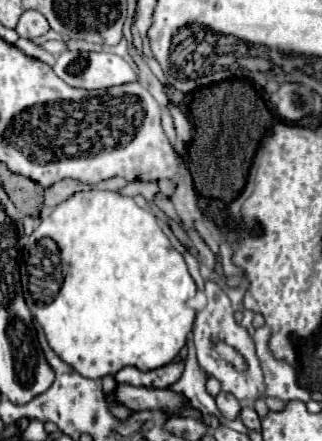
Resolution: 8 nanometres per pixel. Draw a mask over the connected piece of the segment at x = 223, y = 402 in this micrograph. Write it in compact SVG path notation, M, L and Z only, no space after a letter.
M221 392L215 400L217 400L217 408L219 408L219 412L223 414L223 418L235 420L235 418L239 416L241 404L239 404L239 400L237 400L235 396L231 396L231 394L227 394L227 392Z

